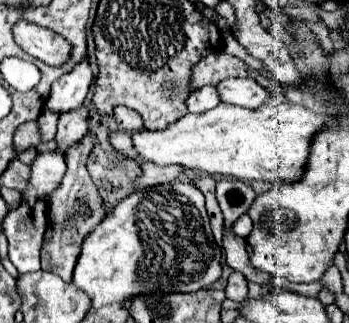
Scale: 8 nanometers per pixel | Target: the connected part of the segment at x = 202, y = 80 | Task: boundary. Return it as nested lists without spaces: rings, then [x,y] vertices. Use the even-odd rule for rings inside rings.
[[[211,52],[199,64],[193,66],[191,90],[197,90],[205,84],[215,86],[225,76],[247,76],[247,72],[249,68],[241,60],[235,60],[235,56],[225,52]]]

